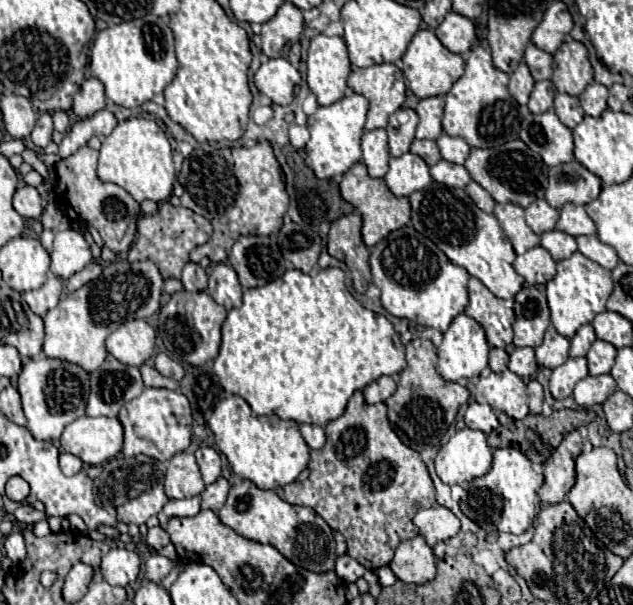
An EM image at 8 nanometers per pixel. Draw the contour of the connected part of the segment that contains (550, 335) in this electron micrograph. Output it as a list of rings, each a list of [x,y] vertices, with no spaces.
[[[549,326],[545,332],[543,344],[535,348],[535,356],[539,366],[551,368],[551,370],[557,368],[569,358],[569,338],[561,336],[553,326]]]

